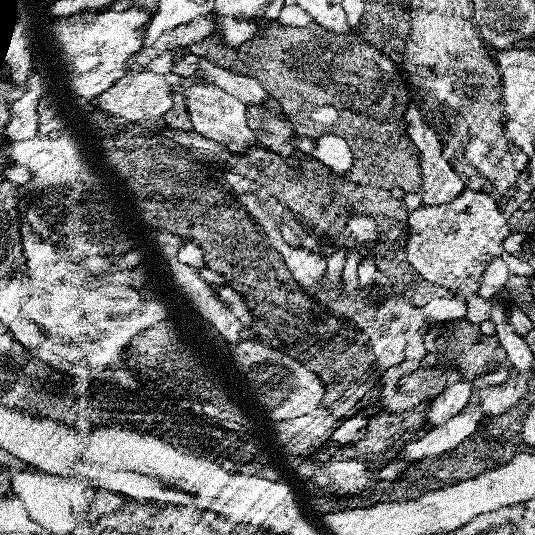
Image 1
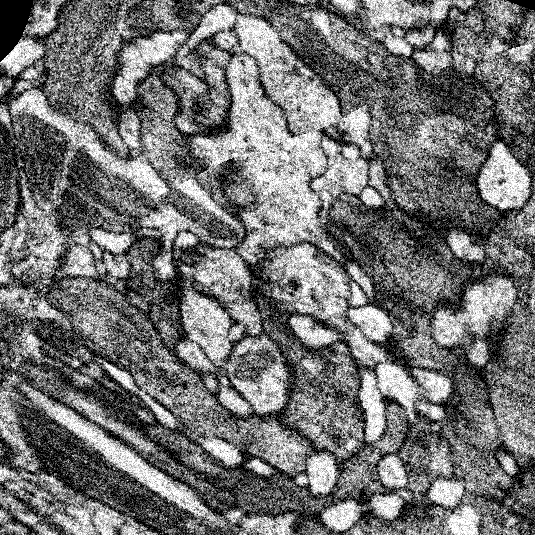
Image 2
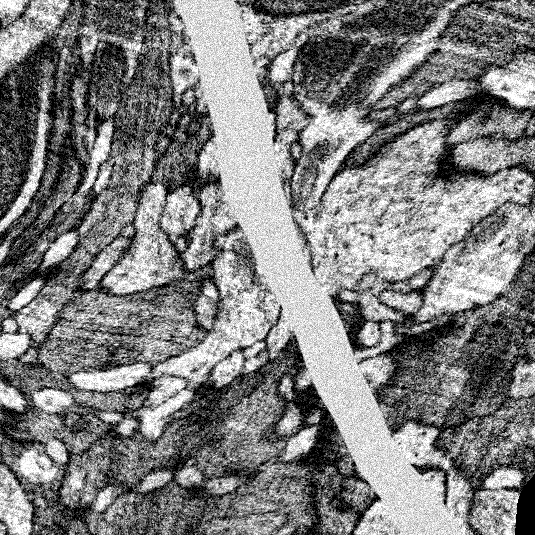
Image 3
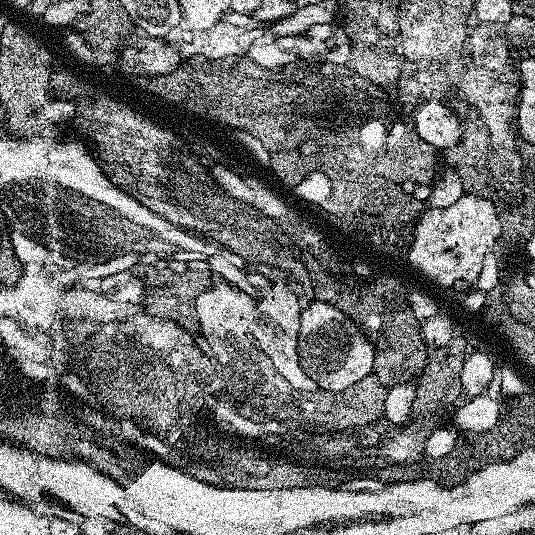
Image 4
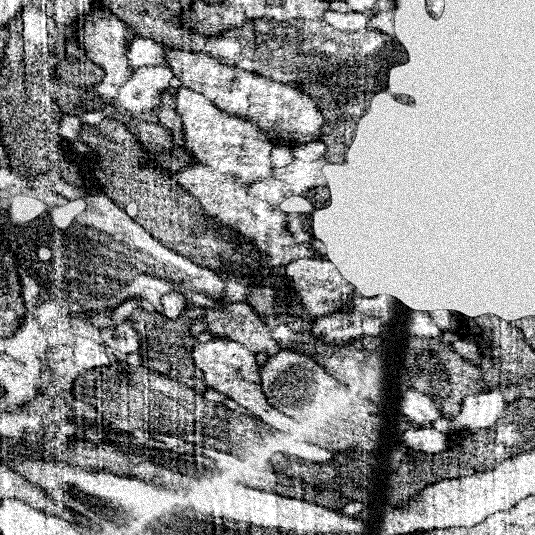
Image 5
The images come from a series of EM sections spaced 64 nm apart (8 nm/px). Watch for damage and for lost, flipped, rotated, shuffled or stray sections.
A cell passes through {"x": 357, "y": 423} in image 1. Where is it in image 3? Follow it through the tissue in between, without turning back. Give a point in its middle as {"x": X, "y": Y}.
{"x": 8, "y": 346}

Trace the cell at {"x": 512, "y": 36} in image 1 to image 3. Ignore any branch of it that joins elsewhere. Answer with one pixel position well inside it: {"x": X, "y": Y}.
{"x": 497, "y": 514}

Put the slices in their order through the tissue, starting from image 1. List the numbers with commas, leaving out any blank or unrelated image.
1, 4, 5, 2, 3

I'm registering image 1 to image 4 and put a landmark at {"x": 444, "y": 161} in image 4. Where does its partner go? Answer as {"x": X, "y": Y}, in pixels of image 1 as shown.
{"x": 437, "y": 165}

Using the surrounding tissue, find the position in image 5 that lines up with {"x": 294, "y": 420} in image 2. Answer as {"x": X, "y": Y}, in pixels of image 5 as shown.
{"x": 365, "y": 407}

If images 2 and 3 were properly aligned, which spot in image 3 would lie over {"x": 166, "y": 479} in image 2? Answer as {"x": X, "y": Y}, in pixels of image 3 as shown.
{"x": 26, "y": 210}

